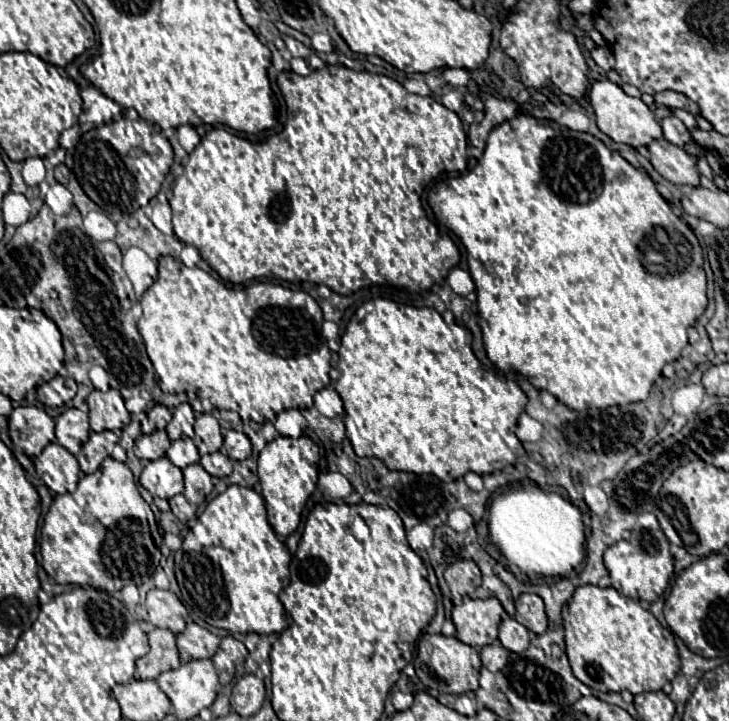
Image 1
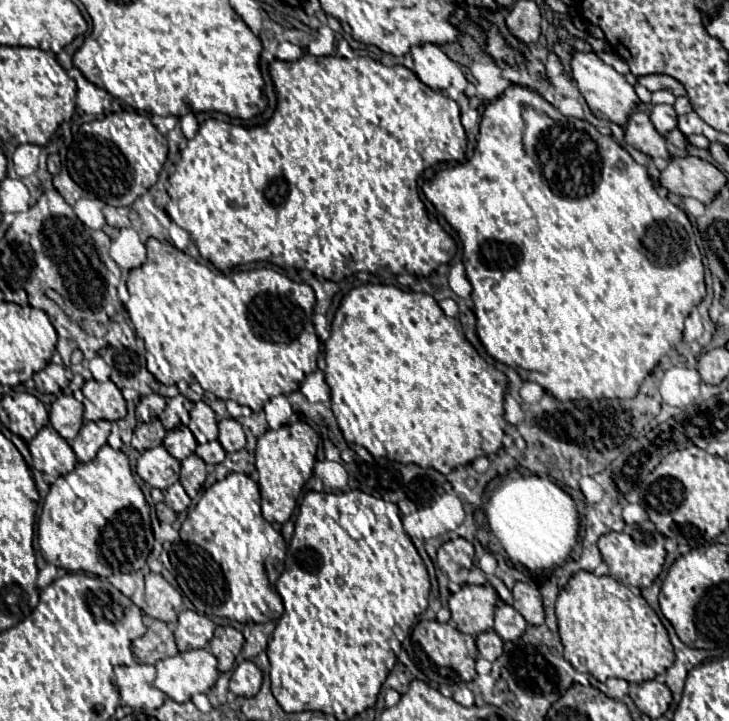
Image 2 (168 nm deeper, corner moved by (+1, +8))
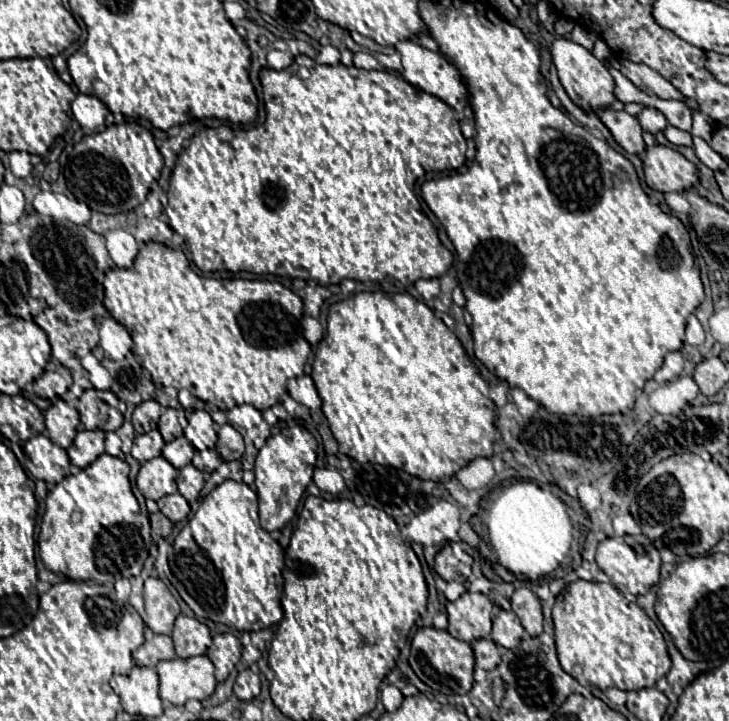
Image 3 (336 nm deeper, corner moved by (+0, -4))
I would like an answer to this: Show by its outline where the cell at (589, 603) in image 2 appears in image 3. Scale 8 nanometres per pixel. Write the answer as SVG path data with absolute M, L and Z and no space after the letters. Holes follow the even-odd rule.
M571 582L553 606L553 622L559 662L583 686L641 690L655 686L671 670L667 644L657 624L613 584Z

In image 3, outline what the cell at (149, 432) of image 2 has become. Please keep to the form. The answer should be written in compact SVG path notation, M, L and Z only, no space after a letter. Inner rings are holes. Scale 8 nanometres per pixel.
M151 430L147 434L139 434L135 436L134 445L131 455L140 463L161 456L165 442L161 438L161 434L157 430Z

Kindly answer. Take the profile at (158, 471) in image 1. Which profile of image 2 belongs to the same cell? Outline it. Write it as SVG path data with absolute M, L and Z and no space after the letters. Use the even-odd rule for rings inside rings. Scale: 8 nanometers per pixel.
M156 446L142 452L136 464L136 474L152 488L166 490L168 486L178 482L180 462L174 456L170 456L164 446Z

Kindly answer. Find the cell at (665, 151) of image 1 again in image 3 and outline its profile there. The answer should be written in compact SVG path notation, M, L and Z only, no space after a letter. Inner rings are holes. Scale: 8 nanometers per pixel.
M599 110L597 112L601 122L611 130L615 142L629 154L635 156L643 156L643 152L647 150L645 142L643 142L643 128L639 126L637 118L627 114L627 112L617 112L617 110Z

